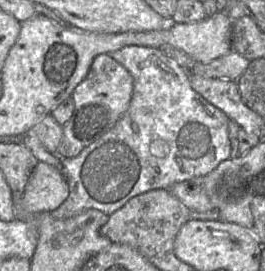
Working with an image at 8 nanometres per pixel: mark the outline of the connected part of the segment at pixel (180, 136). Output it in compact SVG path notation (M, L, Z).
M130 45L109 53L110 57L122 65L133 79L133 93L127 110L117 123L95 142L83 149L76 157L60 158L63 167L63 176L68 184L69 194L67 199L50 215L54 219L68 219L85 210L96 209L107 216L120 209L129 199L150 190L167 190L175 183L201 177L210 173L219 163L230 158L230 140L228 137L229 118L218 108L214 107L196 93L190 85L188 70L181 68L173 59L165 56L161 50L153 47Z

